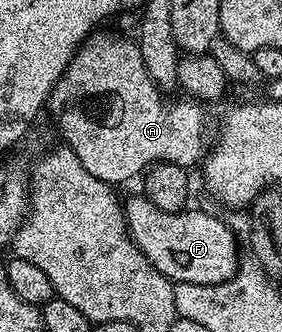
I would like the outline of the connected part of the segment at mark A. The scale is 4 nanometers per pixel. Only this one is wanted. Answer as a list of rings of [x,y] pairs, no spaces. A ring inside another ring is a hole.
[[[93,33],[76,50],[76,55],[70,61],[68,68],[64,70],[62,77],[54,85],[52,94],[48,96],[46,111],[47,114],[52,114],[52,119],[56,122],[56,127],[60,130],[61,137],[64,138],[61,139],[63,146],[70,148],[78,157],[78,161],[82,161],[82,169],[86,169],[86,173],[91,173],[92,176],[98,177],[98,181],[109,185],[117,185],[116,183],[130,182],[136,174],[137,178],[141,172],[157,161],[173,163],[179,167],[187,167],[189,169],[195,168],[195,163],[197,166],[206,154],[210,138],[208,139],[208,123],[204,120],[205,108],[191,97],[185,98],[185,103],[164,103],[164,99],[160,95],[163,95],[161,88],[157,87],[156,83],[150,77],[150,73],[146,71],[146,65],[142,61],[142,53],[138,44],[131,38],[123,39],[120,35],[99,35],[99,33]]]

